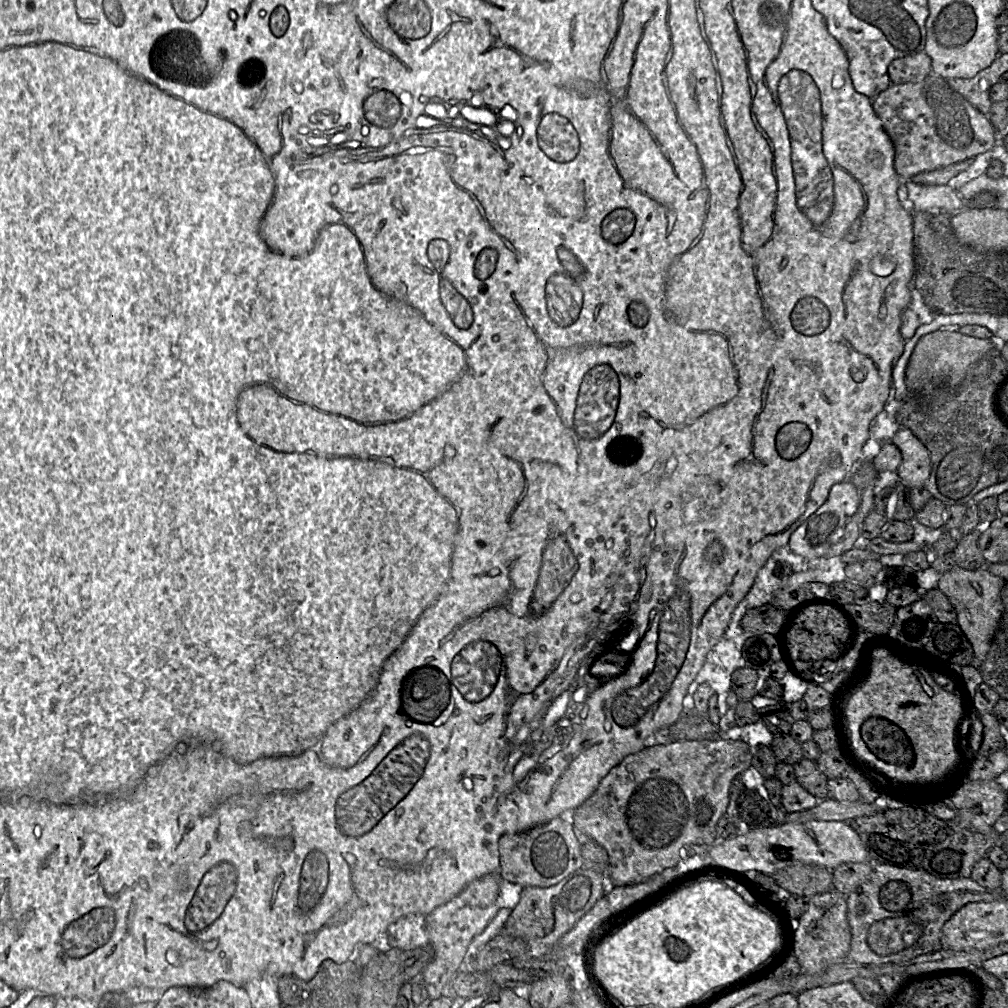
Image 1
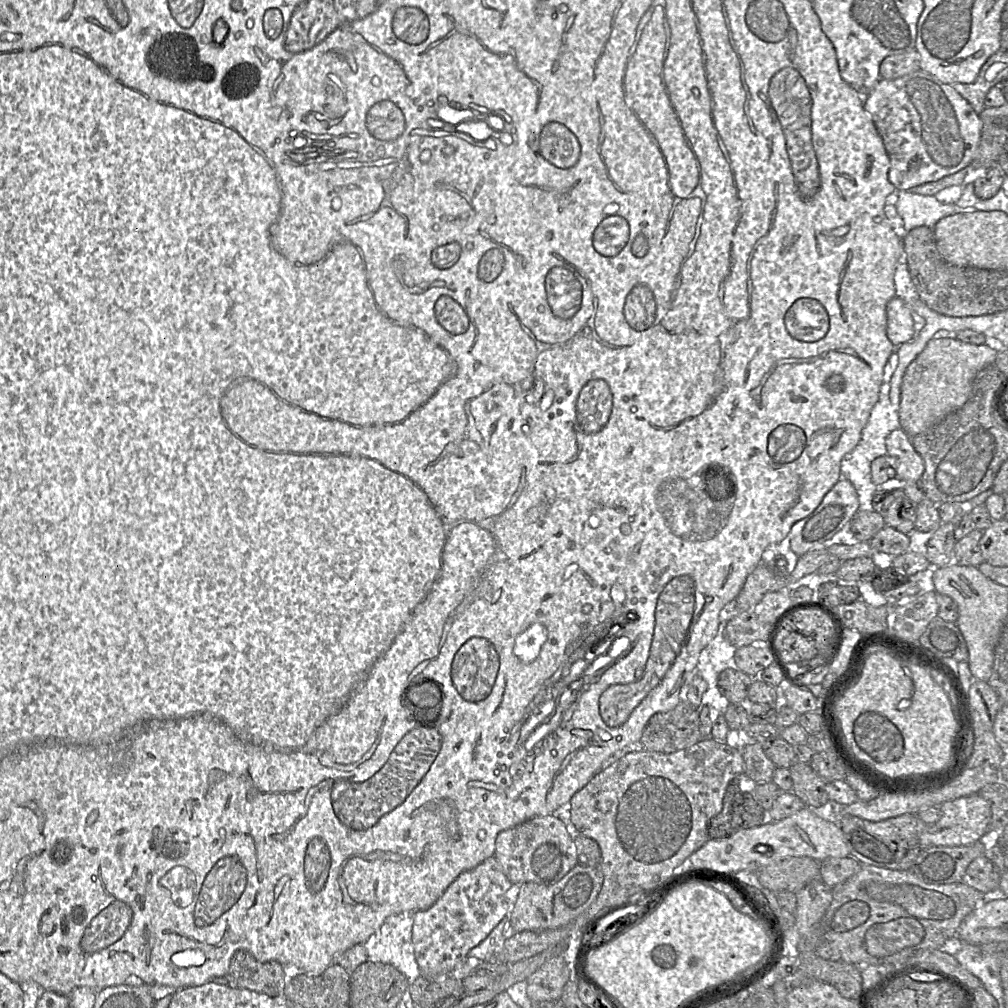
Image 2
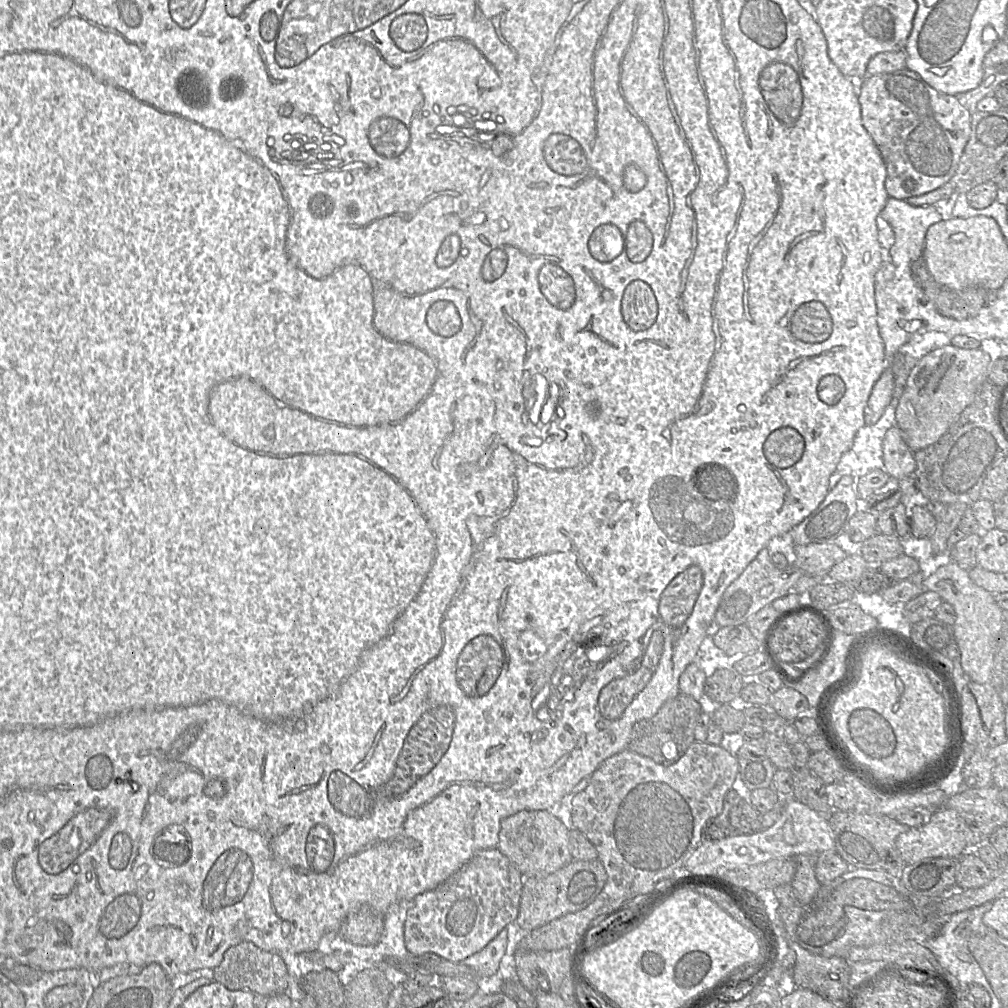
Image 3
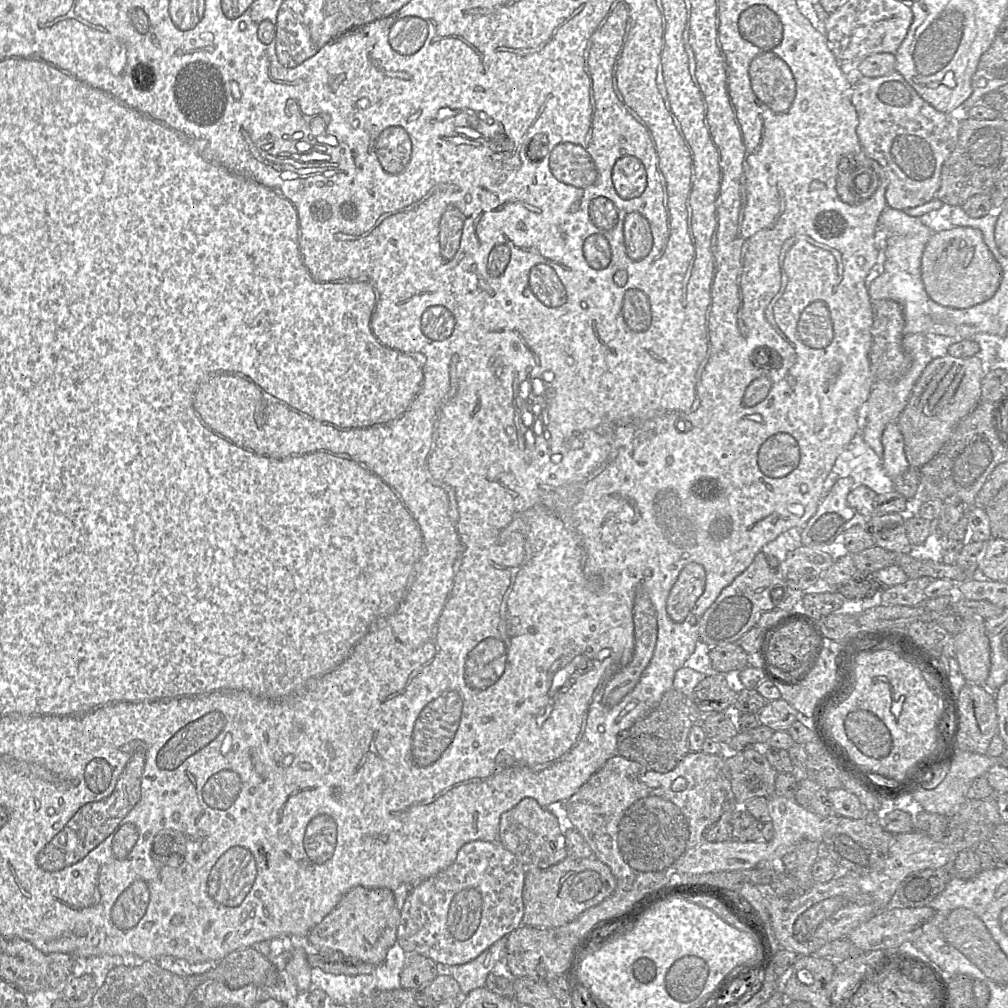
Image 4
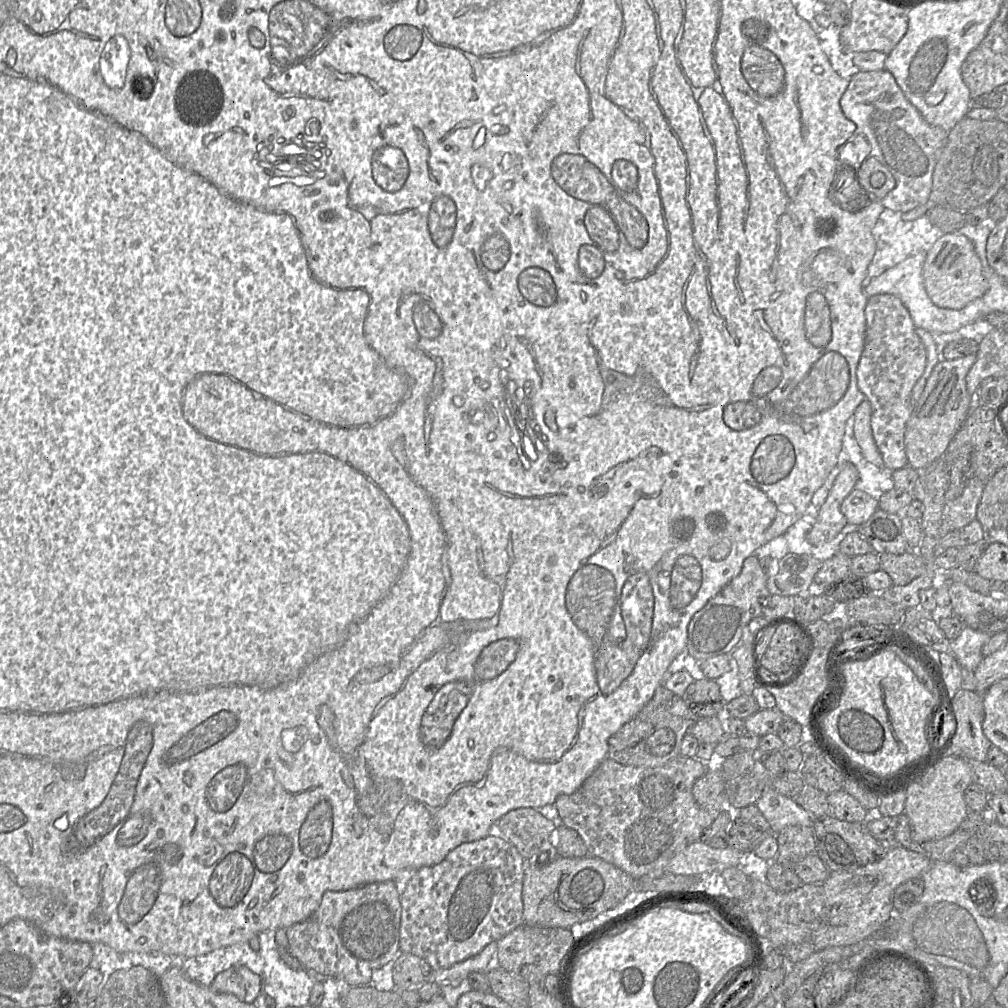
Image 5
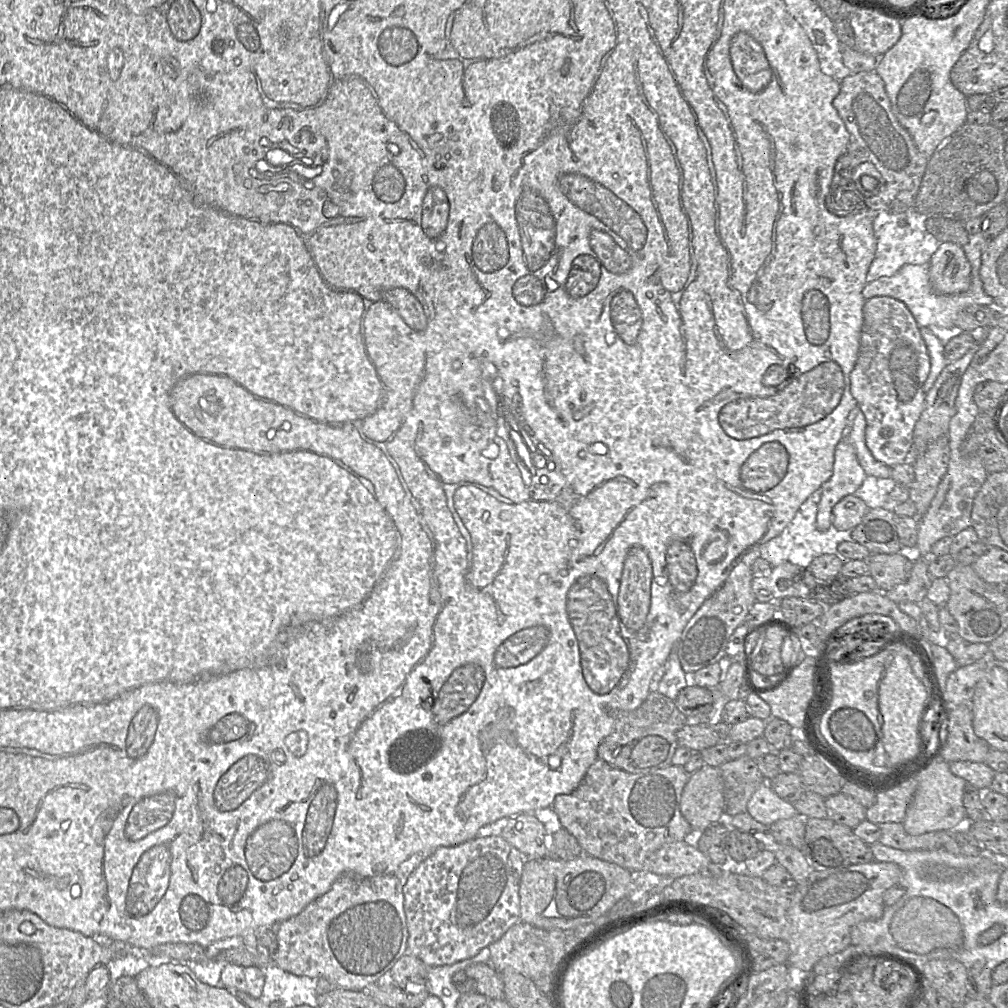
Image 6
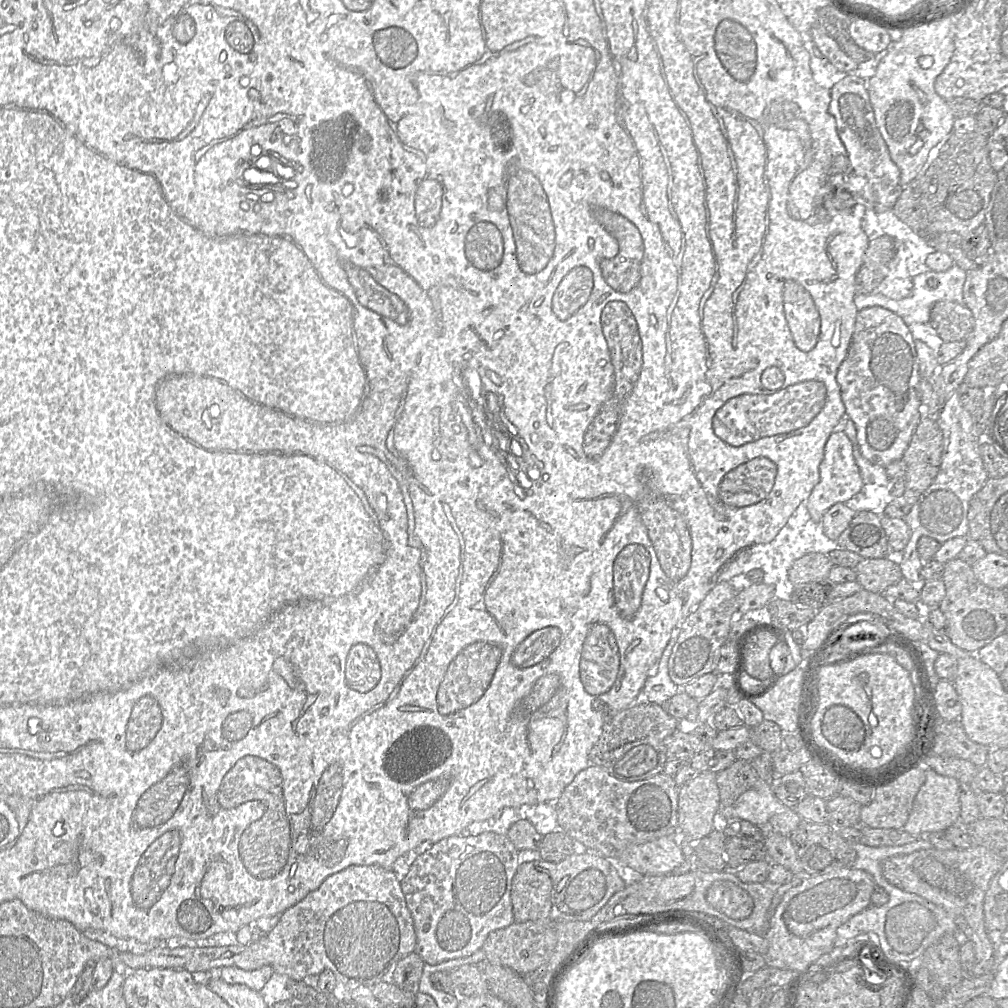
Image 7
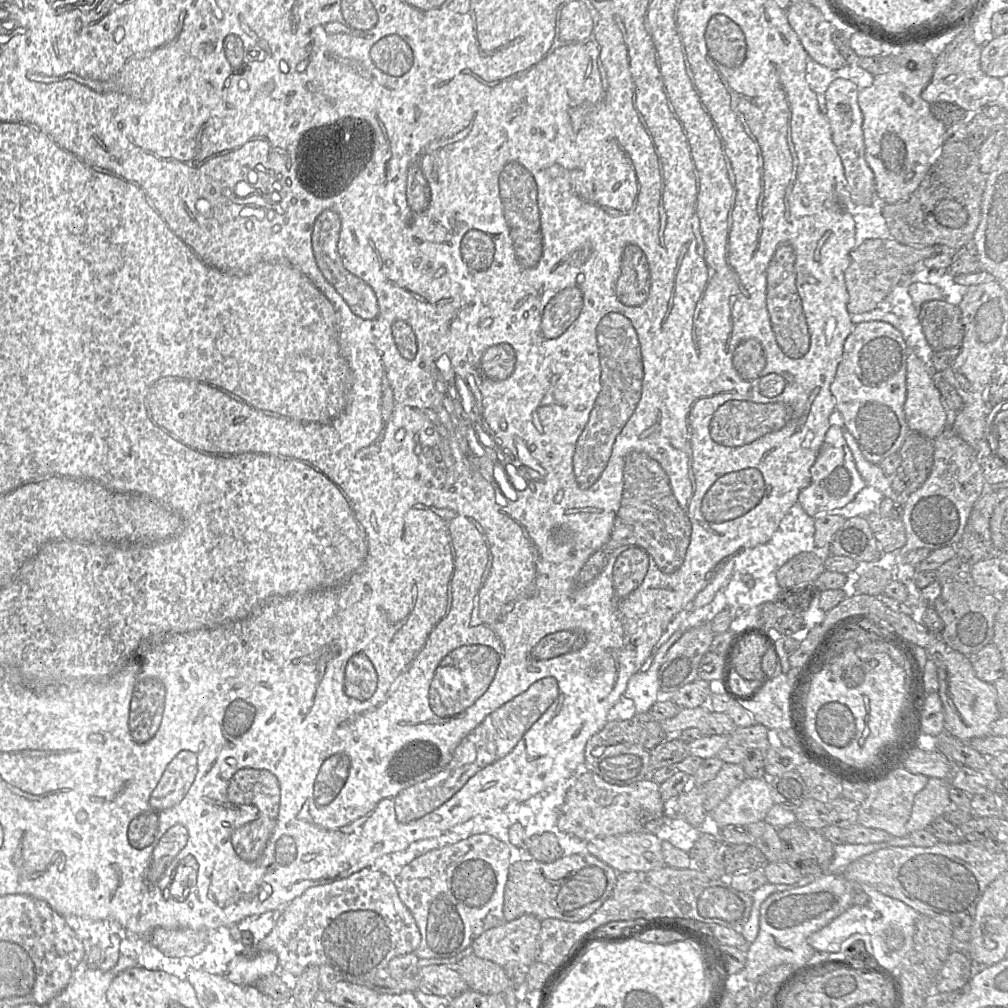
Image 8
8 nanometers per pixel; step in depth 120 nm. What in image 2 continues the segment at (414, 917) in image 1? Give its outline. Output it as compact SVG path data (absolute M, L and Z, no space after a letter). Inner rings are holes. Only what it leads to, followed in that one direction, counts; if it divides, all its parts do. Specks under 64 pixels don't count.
M401 912L391 915L363 944L367 960L395 967L410 983L422 976L412 944L415 913Z

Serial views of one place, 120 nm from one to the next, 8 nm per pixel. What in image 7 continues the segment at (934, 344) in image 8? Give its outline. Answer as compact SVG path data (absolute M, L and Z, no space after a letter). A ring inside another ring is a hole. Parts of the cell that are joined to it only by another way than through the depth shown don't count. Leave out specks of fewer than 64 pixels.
M939 301L931 309L929 323L947 343L965 340L973 329L974 319L964 304Z

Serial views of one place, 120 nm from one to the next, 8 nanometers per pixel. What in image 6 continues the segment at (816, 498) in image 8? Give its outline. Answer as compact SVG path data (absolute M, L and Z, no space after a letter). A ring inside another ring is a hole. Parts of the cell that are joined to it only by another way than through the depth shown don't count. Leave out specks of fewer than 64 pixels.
M842 439L835 448L832 475L820 487L822 493L816 516L819 530L825 531L832 526L831 513L834 505L845 496L854 494L866 476L853 444L849 439Z

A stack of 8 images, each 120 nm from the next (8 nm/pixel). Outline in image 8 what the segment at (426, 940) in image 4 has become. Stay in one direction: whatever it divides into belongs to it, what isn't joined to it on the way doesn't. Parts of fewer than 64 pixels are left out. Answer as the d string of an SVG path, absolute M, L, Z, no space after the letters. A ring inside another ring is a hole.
M481 833L452 844L442 844L402 868L393 882L400 900L412 914L420 931L421 942L414 951L419 959L452 957L470 946L483 932L506 921L503 902L509 865L507 844Z

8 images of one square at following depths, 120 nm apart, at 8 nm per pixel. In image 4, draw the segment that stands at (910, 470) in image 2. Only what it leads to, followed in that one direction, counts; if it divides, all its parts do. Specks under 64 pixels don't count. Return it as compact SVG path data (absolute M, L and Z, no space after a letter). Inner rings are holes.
M897 422L888 424L882 434L883 465L891 478L905 473L910 465L904 450L904 437Z

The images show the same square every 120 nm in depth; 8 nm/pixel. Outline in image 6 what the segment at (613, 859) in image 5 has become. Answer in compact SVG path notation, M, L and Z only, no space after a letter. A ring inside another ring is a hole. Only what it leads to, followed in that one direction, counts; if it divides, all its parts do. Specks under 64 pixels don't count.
M598 758L573 792L555 797L552 808L562 827L577 839L584 853L630 871L647 870L647 860L653 853L666 844L684 841L692 832L680 811L681 793L689 776L683 766L672 764L647 774L631 774Z

